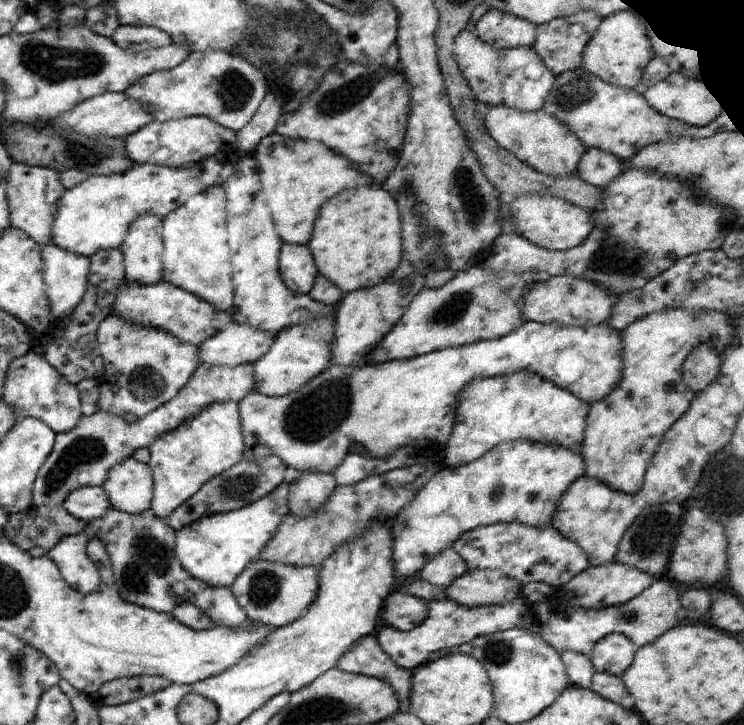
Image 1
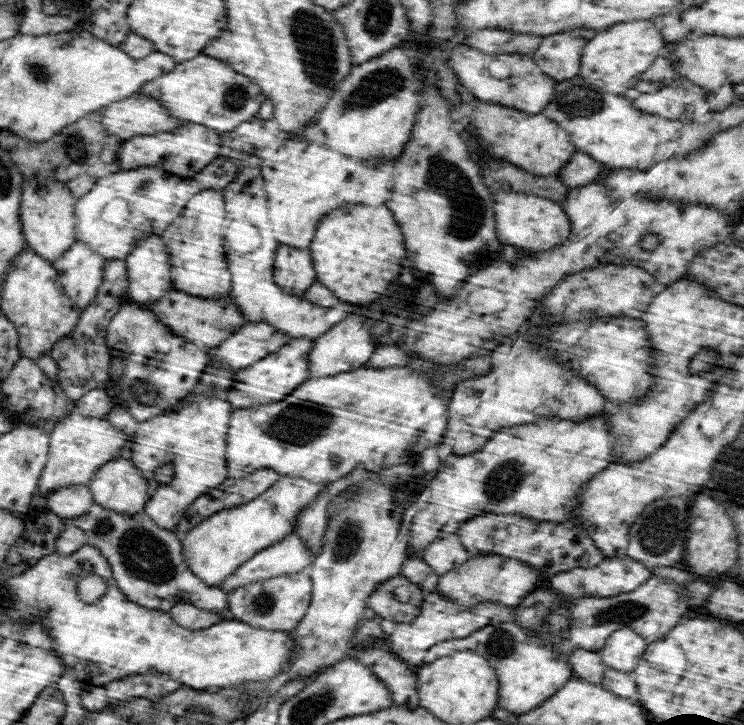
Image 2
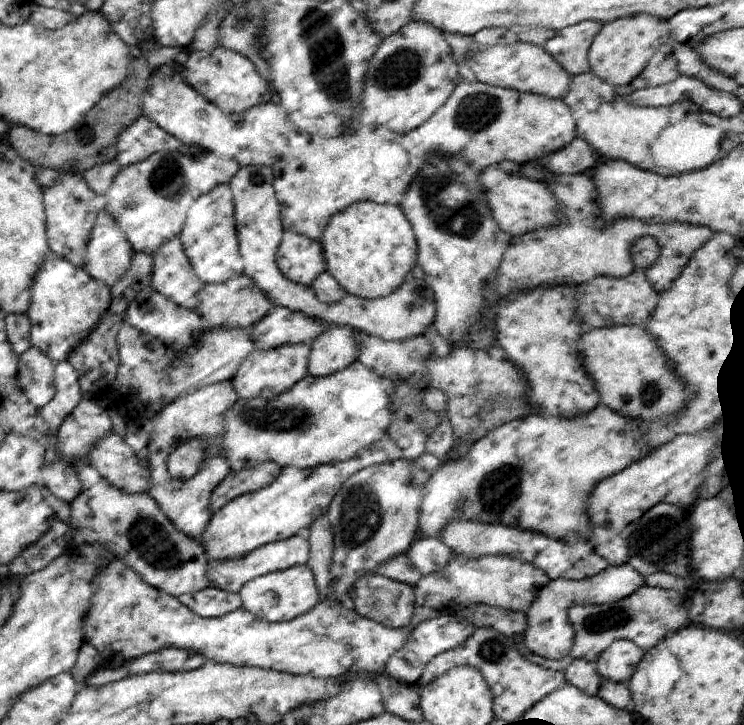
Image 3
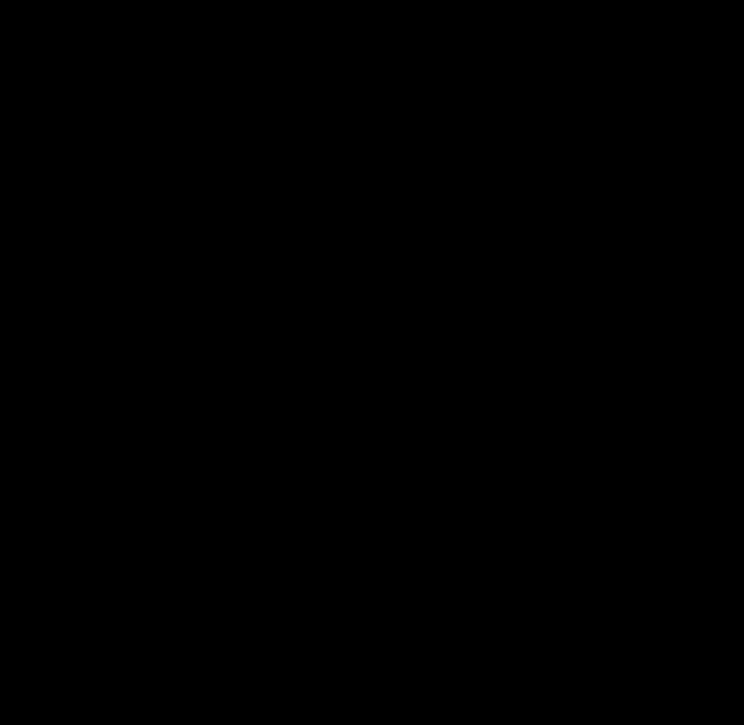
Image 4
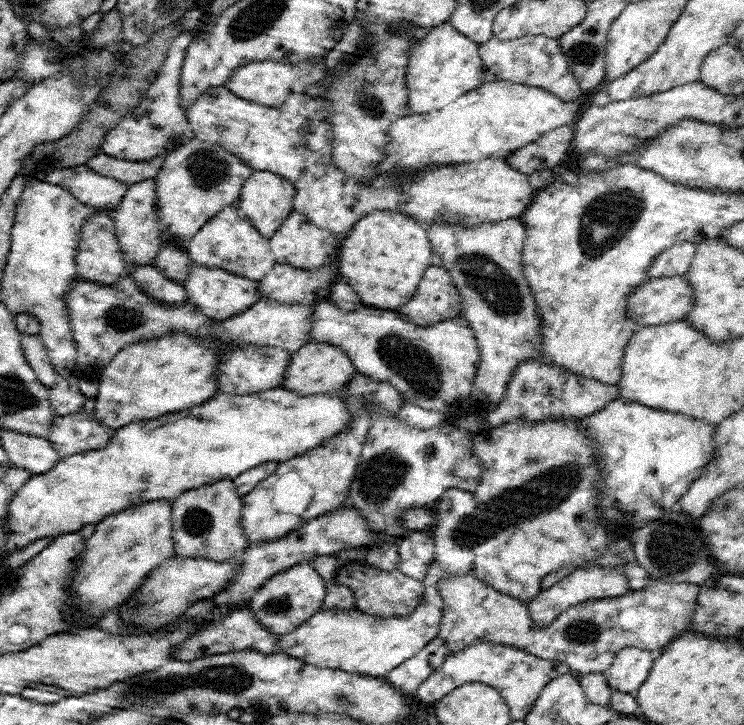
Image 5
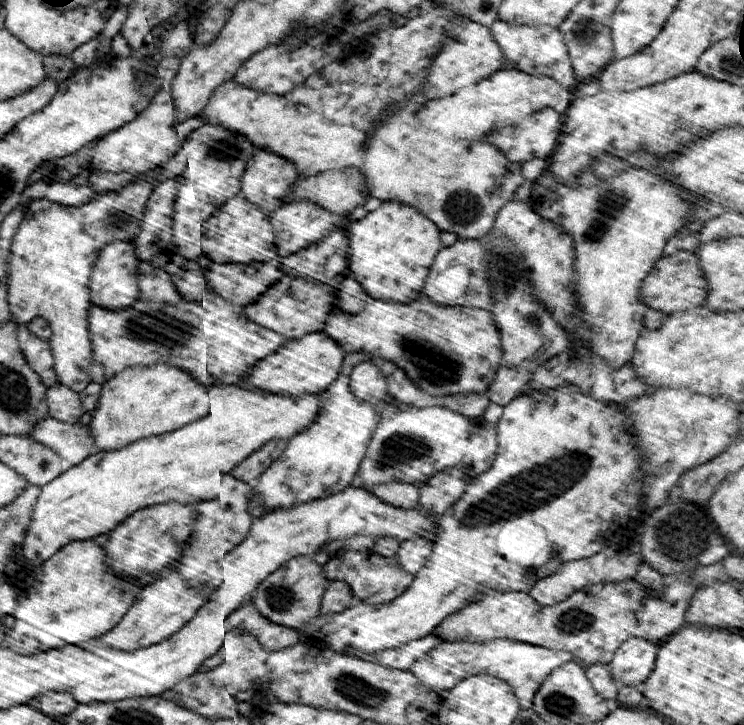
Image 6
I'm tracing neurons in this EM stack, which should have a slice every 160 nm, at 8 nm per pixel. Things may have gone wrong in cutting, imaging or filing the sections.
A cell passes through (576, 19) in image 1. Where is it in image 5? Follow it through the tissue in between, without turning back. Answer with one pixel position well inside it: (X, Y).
(585, 46)

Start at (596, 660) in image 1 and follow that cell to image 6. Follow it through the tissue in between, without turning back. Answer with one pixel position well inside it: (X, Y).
(632, 665)

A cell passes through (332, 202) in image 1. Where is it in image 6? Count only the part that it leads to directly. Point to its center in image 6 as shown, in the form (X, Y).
(391, 251)

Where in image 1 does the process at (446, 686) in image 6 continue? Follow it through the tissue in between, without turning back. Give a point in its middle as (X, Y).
(526, 674)

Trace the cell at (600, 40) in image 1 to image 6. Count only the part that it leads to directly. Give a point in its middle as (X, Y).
(638, 20)

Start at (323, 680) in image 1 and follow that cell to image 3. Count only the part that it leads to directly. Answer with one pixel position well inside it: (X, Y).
(359, 701)

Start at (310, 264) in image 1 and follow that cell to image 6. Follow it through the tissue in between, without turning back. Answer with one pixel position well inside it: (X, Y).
(297, 224)

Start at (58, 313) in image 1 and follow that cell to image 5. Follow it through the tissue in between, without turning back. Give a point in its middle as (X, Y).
(137, 230)

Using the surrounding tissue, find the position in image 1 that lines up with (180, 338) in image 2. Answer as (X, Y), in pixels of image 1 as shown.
(186, 330)

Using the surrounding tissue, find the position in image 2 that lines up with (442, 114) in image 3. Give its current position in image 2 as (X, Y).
(436, 122)

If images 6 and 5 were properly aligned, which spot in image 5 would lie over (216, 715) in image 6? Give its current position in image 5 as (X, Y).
(214, 703)

